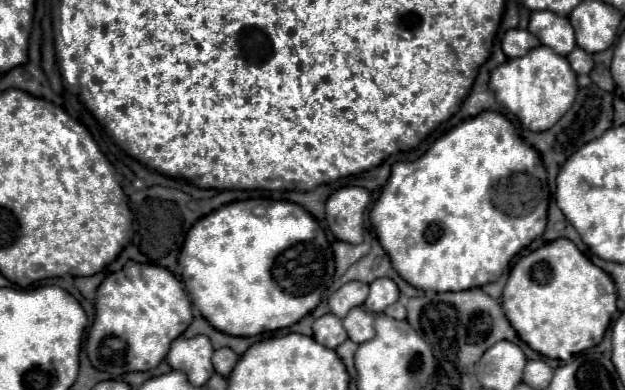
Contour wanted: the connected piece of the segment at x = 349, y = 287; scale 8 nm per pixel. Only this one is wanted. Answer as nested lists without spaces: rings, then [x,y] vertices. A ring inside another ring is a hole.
[[[357,280],[347,282],[337,292],[333,292],[329,296],[329,308],[331,308],[333,314],[337,314],[339,318],[343,318],[343,316],[347,316],[347,312],[351,308],[361,306],[365,302],[367,294],[369,294],[369,284],[357,282]]]

